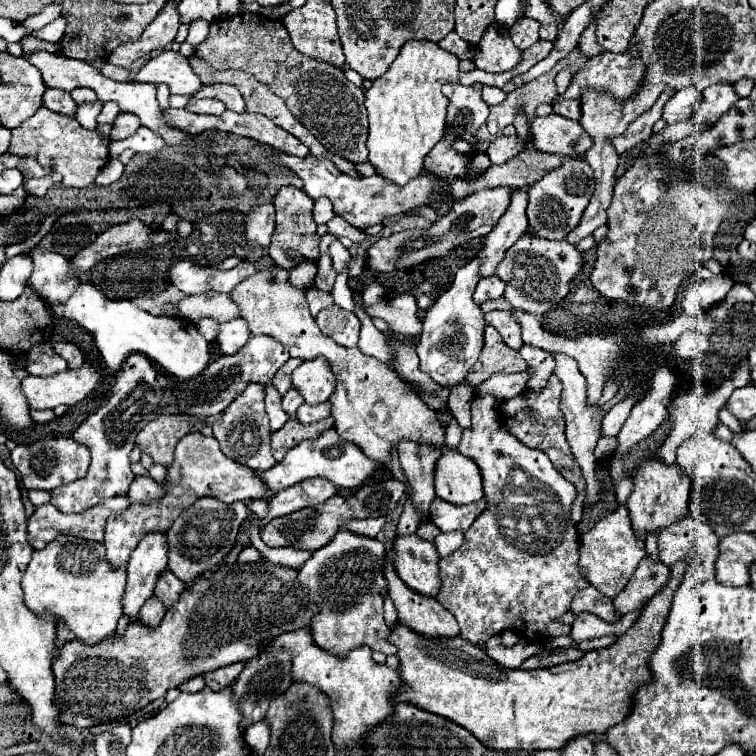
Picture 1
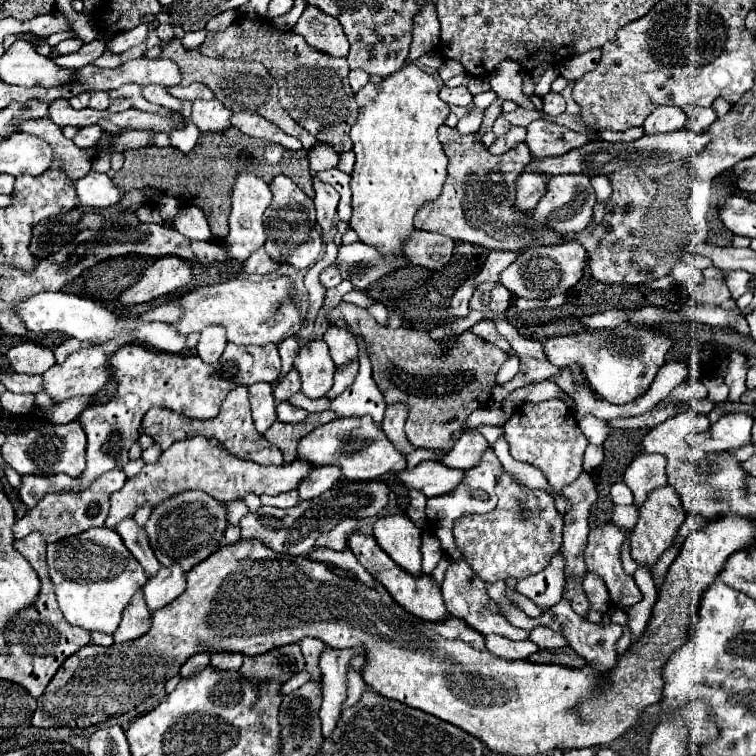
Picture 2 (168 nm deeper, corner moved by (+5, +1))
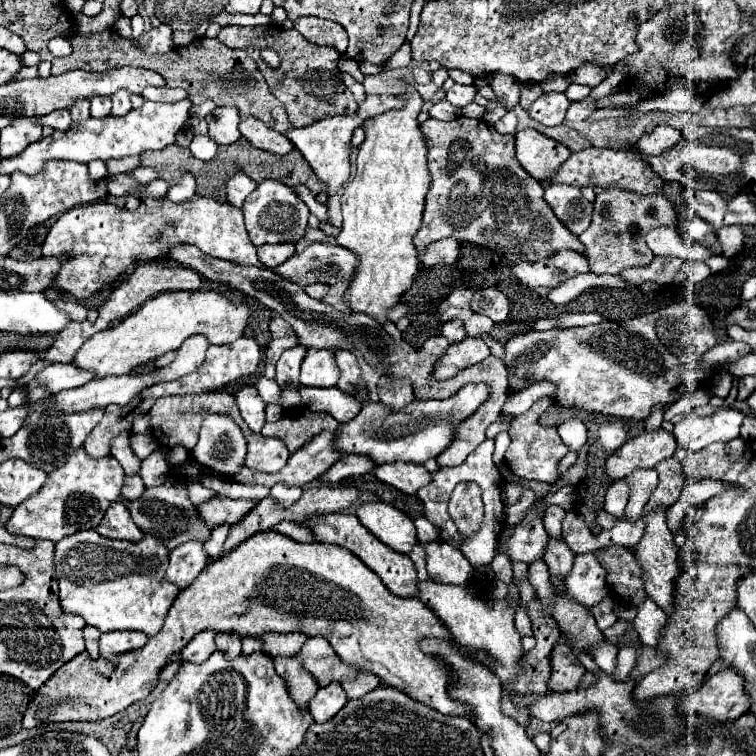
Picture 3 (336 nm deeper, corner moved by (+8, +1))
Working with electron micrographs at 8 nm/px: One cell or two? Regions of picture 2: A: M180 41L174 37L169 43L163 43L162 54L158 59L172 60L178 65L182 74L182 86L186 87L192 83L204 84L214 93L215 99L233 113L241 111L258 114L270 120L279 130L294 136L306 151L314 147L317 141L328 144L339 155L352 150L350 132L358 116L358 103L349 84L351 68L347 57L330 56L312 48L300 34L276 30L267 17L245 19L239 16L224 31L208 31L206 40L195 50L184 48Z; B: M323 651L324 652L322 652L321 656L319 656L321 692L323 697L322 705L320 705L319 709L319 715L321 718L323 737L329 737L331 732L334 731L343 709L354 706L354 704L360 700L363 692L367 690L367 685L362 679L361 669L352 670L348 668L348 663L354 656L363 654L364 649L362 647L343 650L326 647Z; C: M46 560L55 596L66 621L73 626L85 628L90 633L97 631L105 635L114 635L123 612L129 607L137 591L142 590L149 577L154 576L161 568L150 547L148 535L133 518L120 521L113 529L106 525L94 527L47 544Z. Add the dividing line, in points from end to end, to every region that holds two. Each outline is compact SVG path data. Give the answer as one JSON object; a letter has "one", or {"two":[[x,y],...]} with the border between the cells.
{"A":{"two":[[199,47],[205,55],[212,57],[260,62],[276,83],[281,107],[316,141]]},"B":{"two":[[348,668],[346,670],[347,696],[342,705],[343,708]]},"C":{"two":[[113,529],[147,573],[148,577]]}}

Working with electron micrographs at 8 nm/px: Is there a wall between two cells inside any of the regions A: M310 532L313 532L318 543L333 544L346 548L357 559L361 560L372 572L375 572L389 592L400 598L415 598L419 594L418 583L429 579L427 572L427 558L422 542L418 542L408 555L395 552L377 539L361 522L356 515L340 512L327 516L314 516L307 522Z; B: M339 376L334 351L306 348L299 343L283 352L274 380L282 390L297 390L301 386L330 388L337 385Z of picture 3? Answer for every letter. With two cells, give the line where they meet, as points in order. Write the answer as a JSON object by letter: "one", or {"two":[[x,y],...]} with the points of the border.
{"A":{"two":[[408,554],[414,567],[420,580]]},"B":{"two":[[306,348],[299,366],[298,380],[301,385]]}}

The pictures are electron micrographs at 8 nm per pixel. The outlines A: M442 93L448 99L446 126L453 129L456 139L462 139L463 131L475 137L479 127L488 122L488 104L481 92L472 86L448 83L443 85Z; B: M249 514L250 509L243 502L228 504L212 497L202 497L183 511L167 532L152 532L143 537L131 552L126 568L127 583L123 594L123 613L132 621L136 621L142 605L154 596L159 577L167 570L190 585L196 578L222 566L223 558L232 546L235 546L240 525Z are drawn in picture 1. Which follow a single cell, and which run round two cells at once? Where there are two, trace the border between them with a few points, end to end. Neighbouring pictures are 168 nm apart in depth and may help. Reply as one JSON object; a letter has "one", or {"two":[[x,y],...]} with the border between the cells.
{"A":"one","B":{"two":[[166,532],[165,535],[169,542],[169,569]]}}

